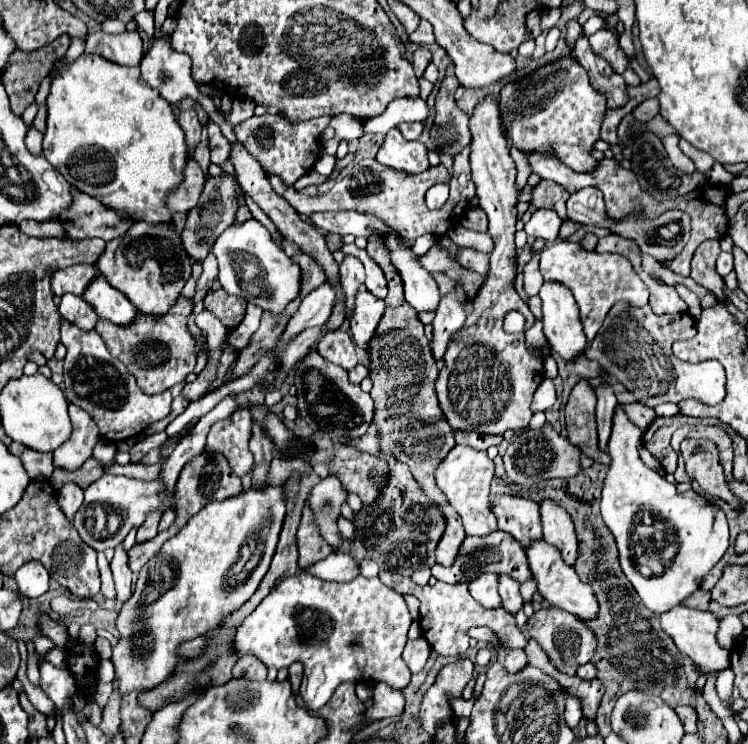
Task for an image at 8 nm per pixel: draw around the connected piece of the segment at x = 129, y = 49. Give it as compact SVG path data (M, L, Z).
M100 30L100 32L88 34L84 54L96 54L96 52L102 58L116 62L120 66L138 66L138 62L144 56L140 32L122 32L122 34L110 36Z

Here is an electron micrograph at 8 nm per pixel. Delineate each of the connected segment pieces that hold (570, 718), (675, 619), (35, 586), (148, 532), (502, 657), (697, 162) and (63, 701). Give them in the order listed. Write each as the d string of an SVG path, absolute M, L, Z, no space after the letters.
M564 690L564 698L566 698L566 710L564 710L564 716L566 716L566 724L570 728L576 728L578 722L582 720L582 706L576 698L572 698L566 690Z
M684 604L674 606L672 610L662 614L662 630L670 634L678 646L678 650L686 656L692 658L692 662L702 670L702 674L718 674L722 670L730 667L731 652L722 649L716 640L716 630L718 630L718 618L712 612L702 612L702 610L692 610Z
M38 560L26 562L16 574L14 574L20 594L26 598L38 598L48 592L50 588L50 572L42 566Z
M158 512L150 514L146 518L146 522L144 522L144 526L140 530L137 530L136 542L146 542L148 538L156 536L158 534L158 522L160 522L160 514Z
M498 642L496 656L498 656L498 662L500 662L510 674L522 670L522 668L528 664L528 662L526 662L526 652L524 652L524 650L506 648L506 646L502 646L502 642Z
M680 138L680 150L694 162L694 166L696 166L696 170L698 170L700 174L706 174L706 172L712 168L712 164L714 164L714 160L712 160L706 152L696 150L696 148L690 146L684 138Z
M42 660L40 662L40 688L48 694L48 698L56 706L60 704L70 710L68 694L76 694L76 682L68 670L56 668L50 662Z

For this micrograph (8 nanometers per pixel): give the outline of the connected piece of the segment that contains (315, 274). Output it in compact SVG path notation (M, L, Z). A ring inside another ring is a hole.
M298 250L298 252L292 256L292 260L294 260L296 264L300 264L300 268L302 268L302 292L300 292L300 298L288 306L288 314L292 314L292 310L298 308L300 300L302 300L308 292L312 292L314 288L318 288L318 286L326 280L324 270L320 268L320 264L316 264L316 260L314 260L310 254Z

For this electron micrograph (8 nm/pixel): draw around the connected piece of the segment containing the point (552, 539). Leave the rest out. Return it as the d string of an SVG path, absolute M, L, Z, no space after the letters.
M542 502L540 504L542 512L542 528L544 528L544 540L548 544L554 544L564 562L574 566L576 564L576 552L578 552L578 542L576 542L576 532L574 524L564 508L560 508L556 502Z

